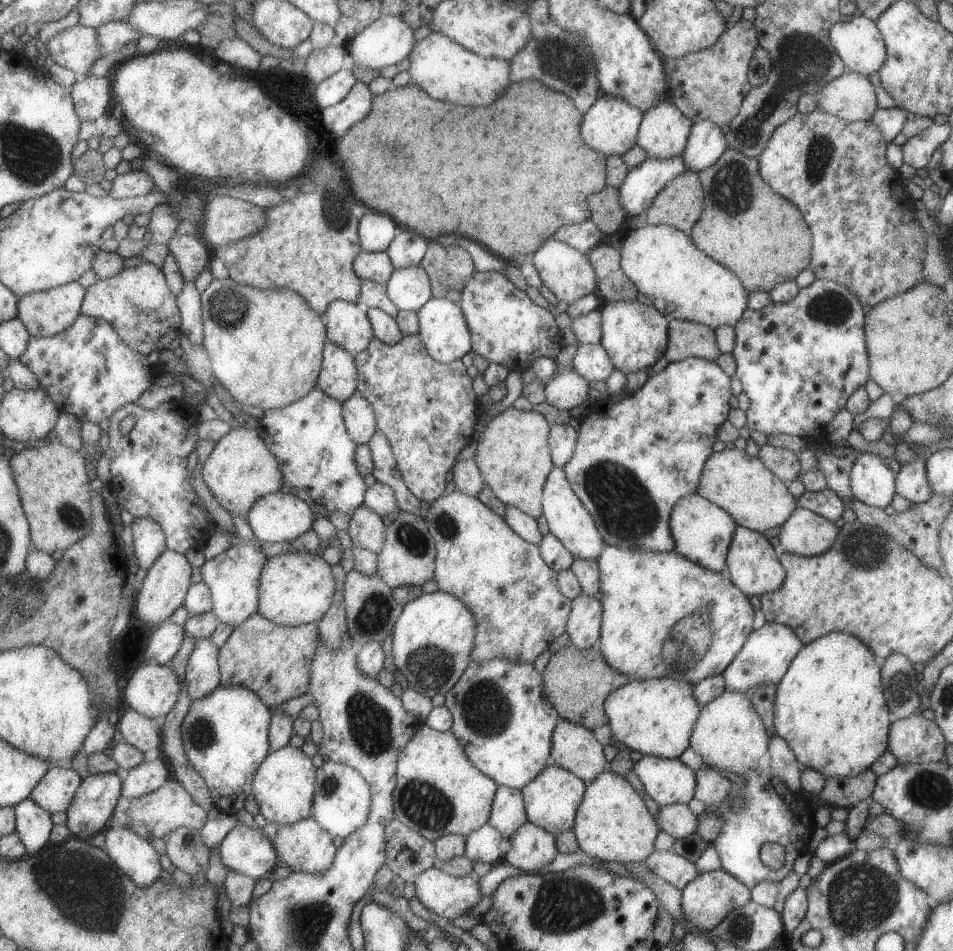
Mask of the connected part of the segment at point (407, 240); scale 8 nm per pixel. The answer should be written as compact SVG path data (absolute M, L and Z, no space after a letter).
M402 228L402 232L394 236L386 251L392 269L418 266L427 244L428 240L423 239L419 234Z

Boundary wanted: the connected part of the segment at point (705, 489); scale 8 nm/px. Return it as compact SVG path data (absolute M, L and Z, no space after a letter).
M727 450L712 453L703 464L703 470L696 494L699 494L705 500L717 504L723 508L731 518L735 520L735 525L747 528L748 530L761 534L769 528L775 528L785 523L785 520L791 516L791 512L797 507L797 502L787 491L785 484L778 480L763 464L759 458L747 456L744 450Z

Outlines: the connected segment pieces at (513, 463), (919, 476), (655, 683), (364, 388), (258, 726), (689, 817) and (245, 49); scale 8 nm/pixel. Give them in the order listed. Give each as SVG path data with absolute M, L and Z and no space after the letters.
M513 407L503 410L487 422L479 439L476 439L477 453L474 456L477 469L481 472L484 483L491 488L495 497L506 506L513 506L520 512L537 519L542 516L542 489L545 480L554 466L548 448L549 426L545 418L534 411L519 411Z
M915 457L911 462L900 465L895 476L895 493L907 502L918 504L929 500L933 495L925 473L925 464L922 458Z
M678 676L633 680L613 690L603 704L604 714L615 740L630 751L641 755L655 756L661 759L678 758L688 747L693 726L697 721L700 707L693 697L692 686L680 680Z
M418 334L402 336L397 344L387 346L374 337L367 348L353 356L356 368L356 392L371 406L376 429L383 432L391 448L403 483L423 503L433 503L442 496L447 482L445 475L453 469L459 451L474 439L474 425L479 419L478 402L472 379L460 359L449 363L436 362L423 347Z
M221 684L209 696L195 700L183 722L183 744L187 758L211 790L214 804L230 813L245 808L247 796L252 795L255 772L266 759L267 705L247 686Z
M676 803L657 806L654 819L660 830L671 836L674 840L694 834L695 828L697 828L695 814L683 804Z
M240 37L232 40L221 41L215 50L215 55L219 60L231 64L235 69L245 68L245 70L255 70L261 66L261 57L245 40Z

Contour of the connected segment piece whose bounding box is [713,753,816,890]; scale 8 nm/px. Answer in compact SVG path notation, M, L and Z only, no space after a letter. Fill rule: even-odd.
M767 753L759 758L755 770L749 770L739 777L742 778L741 785L736 784L735 789L729 790L715 810L717 818L721 820L721 830L715 836L713 846L719 856L721 869L750 890L759 882L779 883L787 876L792 871L795 858L809 850L808 843L816 824L814 810L808 805L807 798L791 792L779 778L771 774ZM735 798L739 799L739 807L731 805ZM764 843L783 846L785 862L779 870L771 870L759 860L759 850Z

